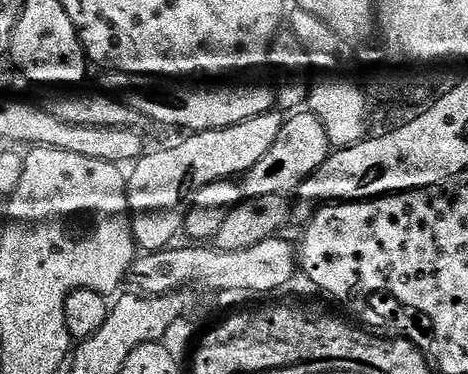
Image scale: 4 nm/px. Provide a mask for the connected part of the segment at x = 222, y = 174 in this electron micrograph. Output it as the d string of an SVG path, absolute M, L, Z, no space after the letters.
M271 112L232 124L232 128L220 128L208 132L187 133L183 142L167 150L154 150L142 155L133 163L126 183L126 199L130 205L130 227L134 233L134 245L139 251L165 250L177 234L183 233L186 217L198 193L208 184L237 179L246 174L272 148L276 136L280 136L283 115Z

